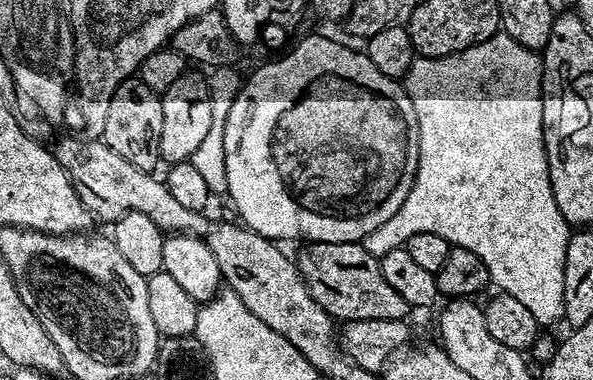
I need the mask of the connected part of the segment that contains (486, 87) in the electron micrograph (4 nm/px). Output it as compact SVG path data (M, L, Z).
M500 31L492 39L488 39L479 45L473 45L471 49L465 49L463 53L453 53L450 57L418 57L410 64L410 70L404 78L404 88L410 97L412 107L416 111L416 123L418 124L418 170L414 176L412 187L408 191L408 199L388 219L388 223L380 223L376 231L372 231L364 239L366 250L381 259L388 255L388 251L401 249L412 235L420 235L420 231L432 231L444 239L450 241L451 246L459 245L472 255L480 255L484 267L488 267L488 275L491 282L499 290L512 299L520 299L528 311L543 326L550 325L553 321L562 321L566 316L564 311L564 263L566 262L566 248L570 242L572 226L560 215L556 207L556 199L552 195L552 183L548 175L548 159L546 158L546 144L544 143L544 131L542 130L542 59L535 50L516 43L516 39L509 37L506 32Z

